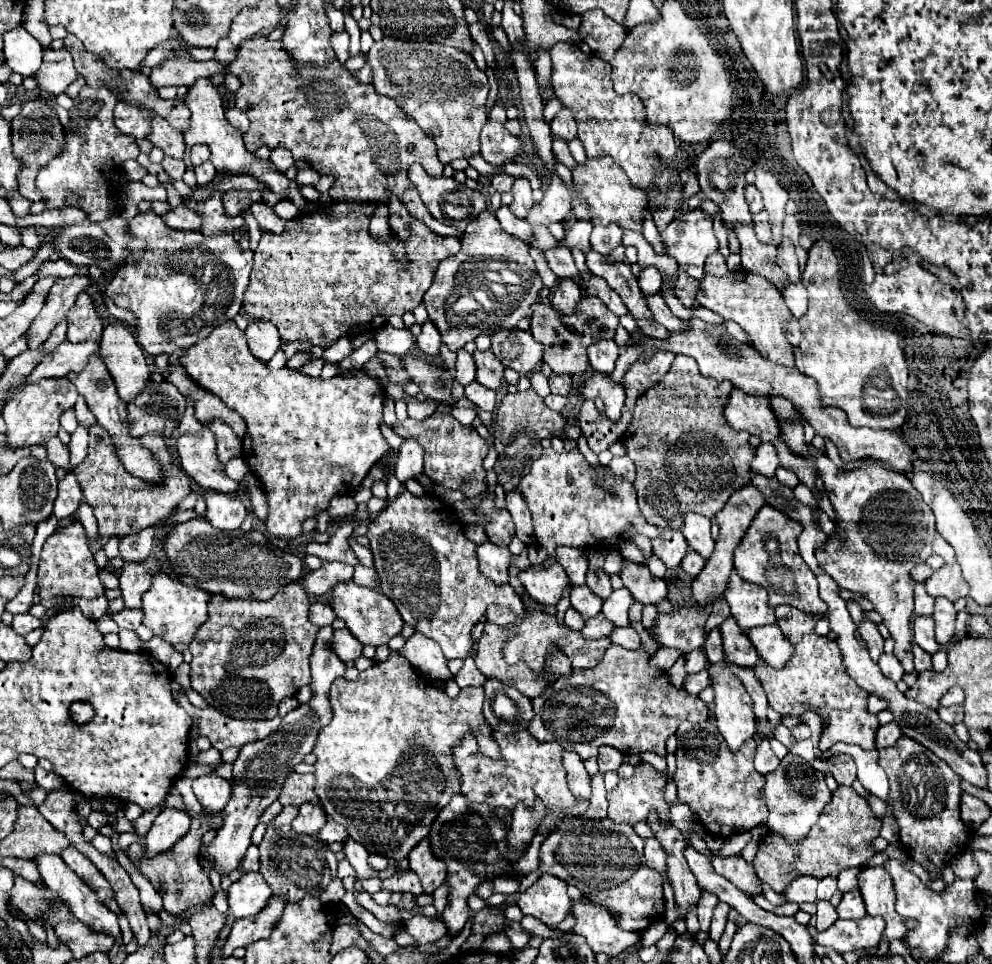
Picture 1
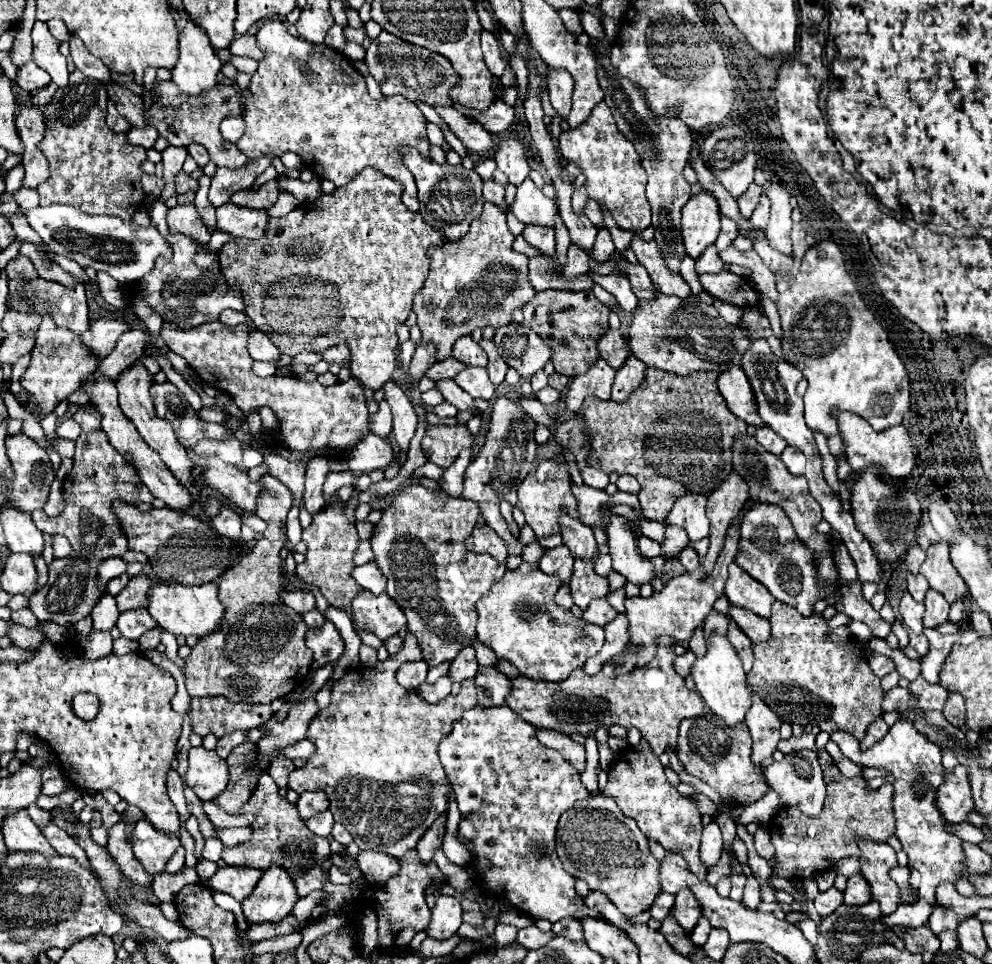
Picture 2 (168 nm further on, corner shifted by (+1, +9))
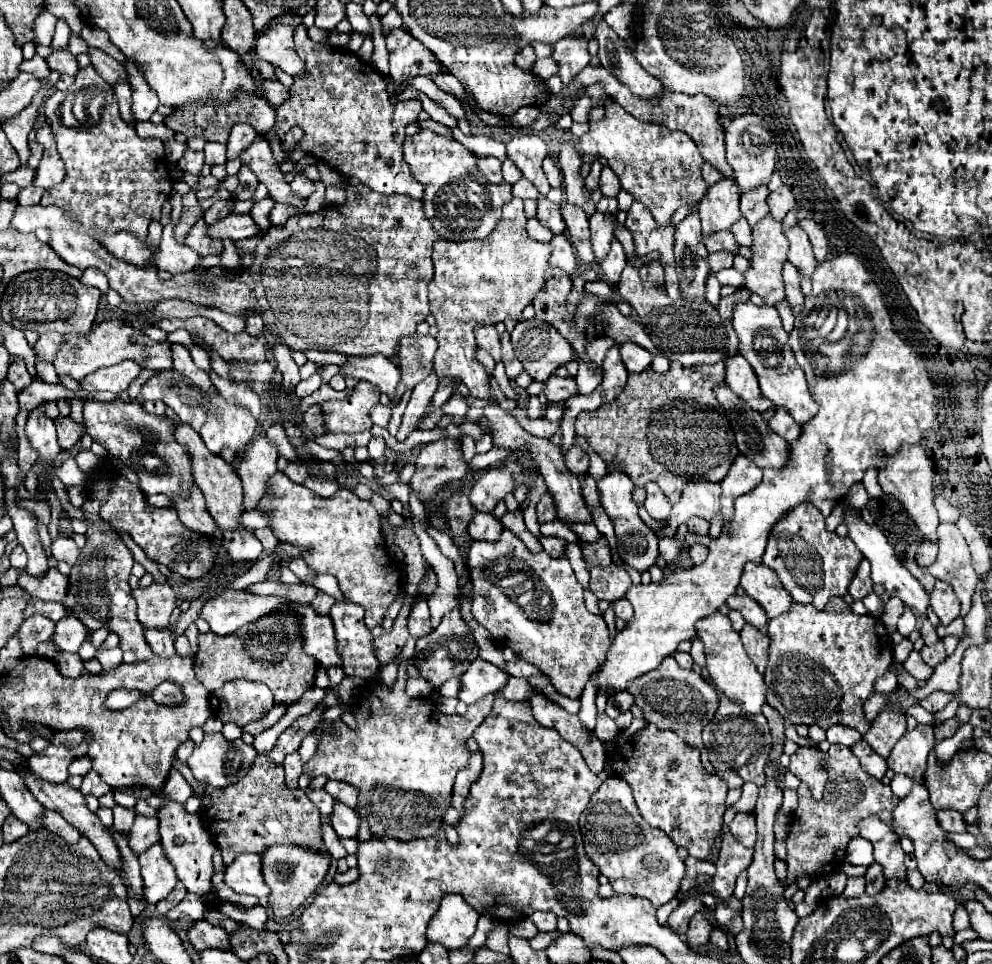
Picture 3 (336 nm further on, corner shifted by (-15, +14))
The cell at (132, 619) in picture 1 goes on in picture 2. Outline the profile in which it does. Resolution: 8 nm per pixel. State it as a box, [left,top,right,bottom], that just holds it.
[116,609,156,641]

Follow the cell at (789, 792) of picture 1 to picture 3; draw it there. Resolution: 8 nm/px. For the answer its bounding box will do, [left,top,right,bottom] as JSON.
[788,748,828,800]

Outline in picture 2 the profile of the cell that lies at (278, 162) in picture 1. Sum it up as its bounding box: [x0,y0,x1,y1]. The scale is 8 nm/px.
[208,157,272,207]

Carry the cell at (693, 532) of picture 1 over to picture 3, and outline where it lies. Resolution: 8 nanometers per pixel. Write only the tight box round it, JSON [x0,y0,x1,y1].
[658,482,720,538]

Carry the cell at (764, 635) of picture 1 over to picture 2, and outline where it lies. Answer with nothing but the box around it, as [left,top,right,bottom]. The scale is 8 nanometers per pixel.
[728,605,770,643]

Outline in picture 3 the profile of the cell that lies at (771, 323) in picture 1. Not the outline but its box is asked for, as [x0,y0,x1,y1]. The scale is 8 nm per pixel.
[716,268,744,288]

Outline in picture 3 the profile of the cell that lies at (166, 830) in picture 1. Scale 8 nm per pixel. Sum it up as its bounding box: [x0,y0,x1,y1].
[140,842,178,904]

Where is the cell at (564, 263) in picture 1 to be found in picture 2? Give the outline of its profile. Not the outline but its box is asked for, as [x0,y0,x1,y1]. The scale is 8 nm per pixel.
[522,225,556,255]

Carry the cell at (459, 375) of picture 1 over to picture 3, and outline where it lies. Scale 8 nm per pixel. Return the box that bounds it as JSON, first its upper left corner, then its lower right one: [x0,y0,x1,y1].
[474,326,500,362]

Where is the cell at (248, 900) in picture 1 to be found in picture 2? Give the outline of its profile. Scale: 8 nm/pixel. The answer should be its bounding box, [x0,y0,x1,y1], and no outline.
[208,867,262,901]

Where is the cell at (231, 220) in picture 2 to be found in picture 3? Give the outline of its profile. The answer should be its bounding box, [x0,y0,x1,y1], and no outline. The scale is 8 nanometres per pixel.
[208,214,260,240]

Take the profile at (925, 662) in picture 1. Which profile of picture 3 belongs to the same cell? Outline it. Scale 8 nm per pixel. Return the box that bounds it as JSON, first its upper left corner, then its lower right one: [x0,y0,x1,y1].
[922,618,940,646]

